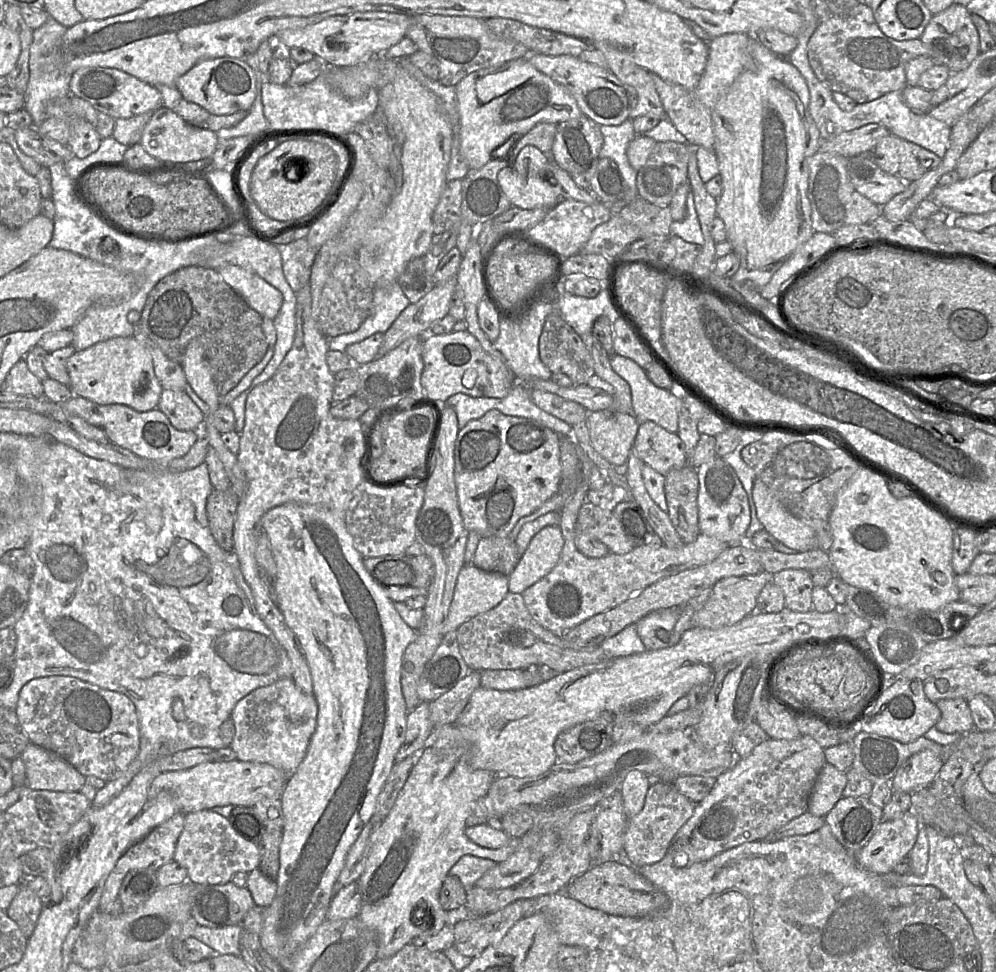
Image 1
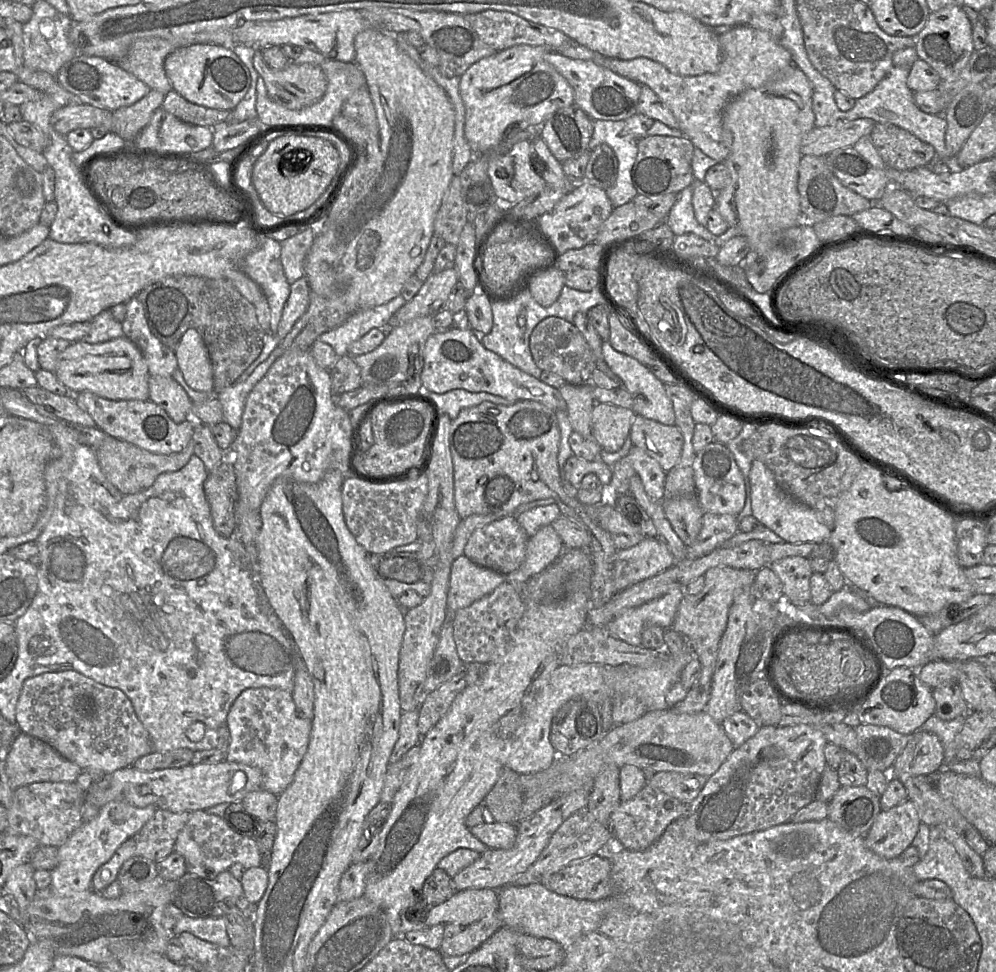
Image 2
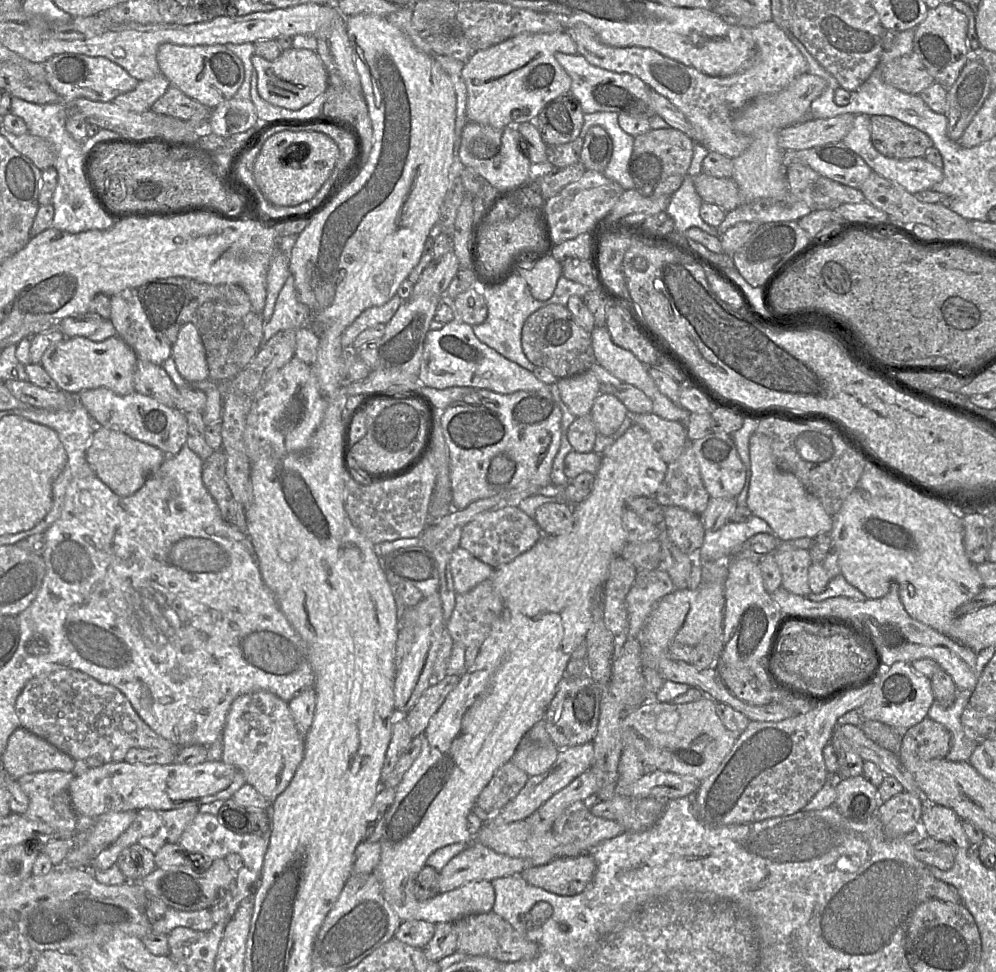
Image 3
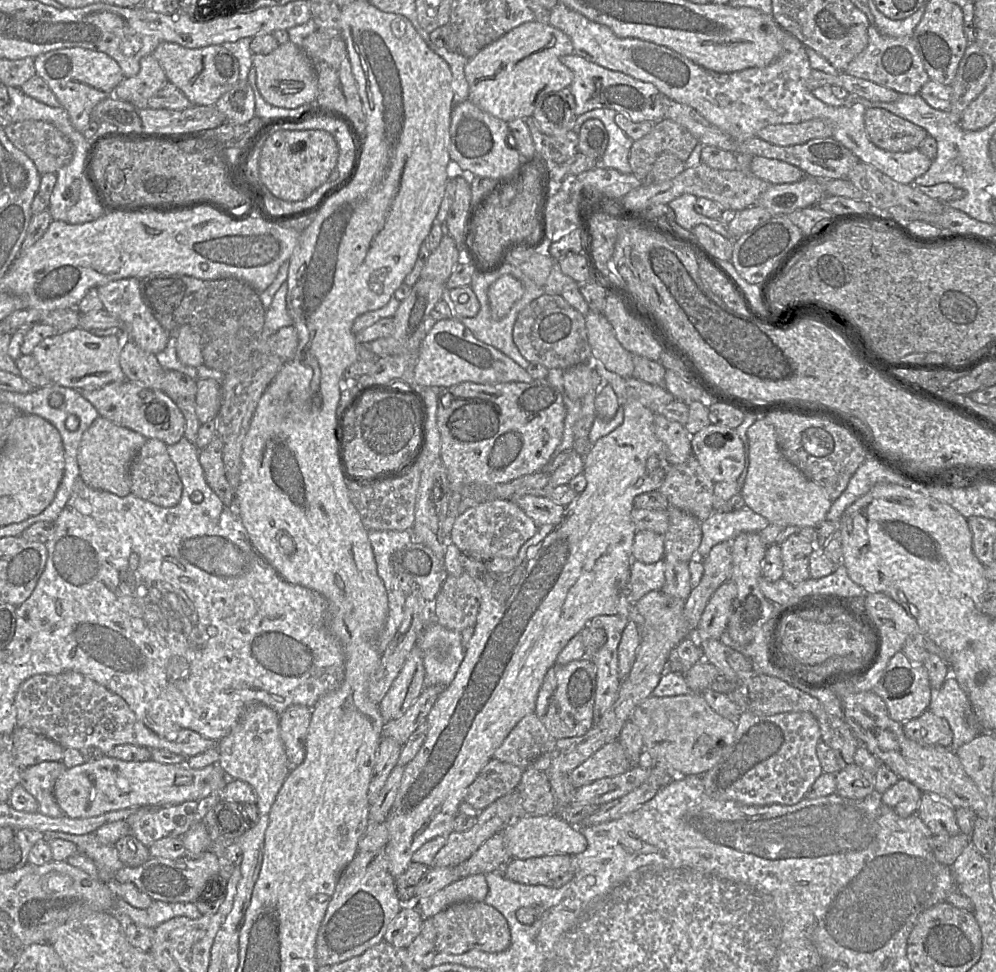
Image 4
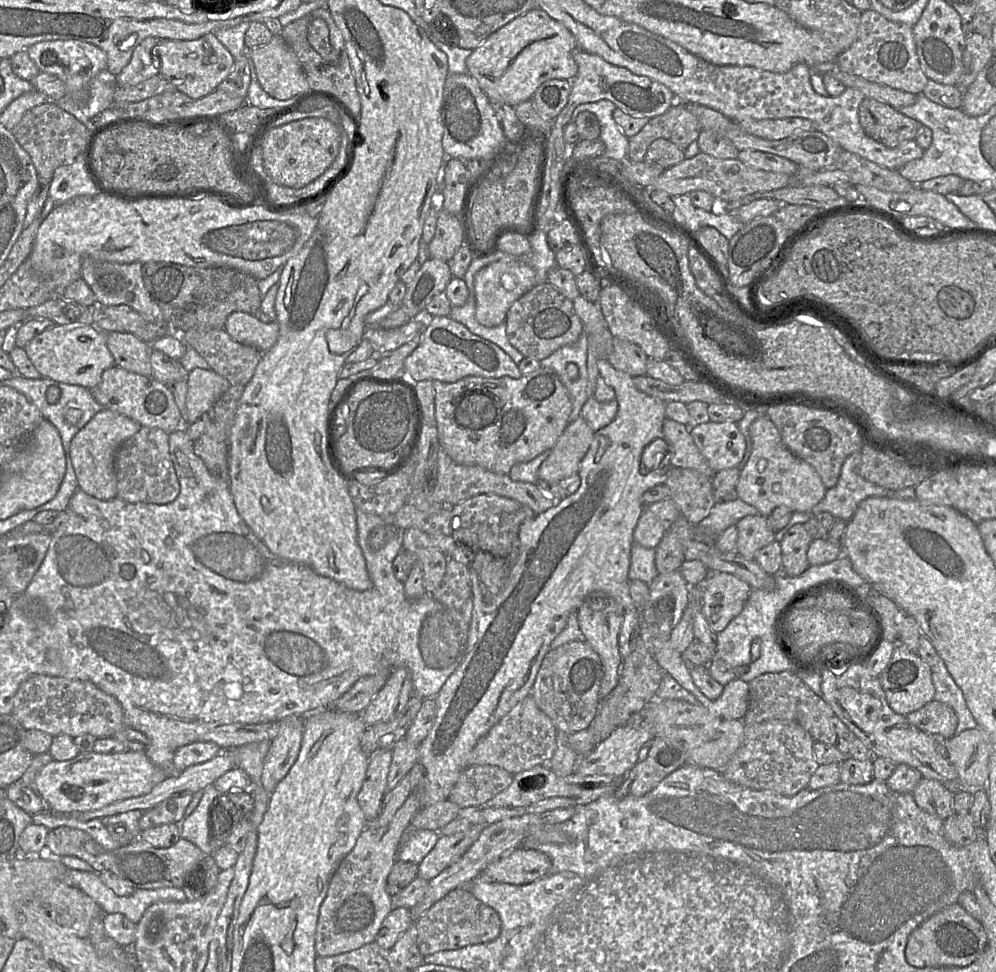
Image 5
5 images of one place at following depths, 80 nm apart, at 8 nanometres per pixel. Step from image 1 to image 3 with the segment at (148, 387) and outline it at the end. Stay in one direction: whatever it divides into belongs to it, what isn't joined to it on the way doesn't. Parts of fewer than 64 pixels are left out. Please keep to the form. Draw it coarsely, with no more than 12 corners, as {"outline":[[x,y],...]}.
{"outline":[[118,336],[50,345],[40,365],[60,390],[135,391],[134,350]]}

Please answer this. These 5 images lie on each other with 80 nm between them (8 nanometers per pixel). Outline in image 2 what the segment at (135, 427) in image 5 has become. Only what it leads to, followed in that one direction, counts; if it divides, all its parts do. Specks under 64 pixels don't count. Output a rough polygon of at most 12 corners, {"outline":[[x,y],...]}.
{"outline":[[107,435],[95,454],[123,494],[149,488],[194,454],[156,454]]}

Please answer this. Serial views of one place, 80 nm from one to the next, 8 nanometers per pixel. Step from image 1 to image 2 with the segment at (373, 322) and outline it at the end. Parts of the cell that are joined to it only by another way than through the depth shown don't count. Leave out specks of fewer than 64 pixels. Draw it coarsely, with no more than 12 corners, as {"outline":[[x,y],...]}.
{"outline":[[406,302],[386,304],[356,311],[318,339],[338,356],[370,330],[389,329]]}

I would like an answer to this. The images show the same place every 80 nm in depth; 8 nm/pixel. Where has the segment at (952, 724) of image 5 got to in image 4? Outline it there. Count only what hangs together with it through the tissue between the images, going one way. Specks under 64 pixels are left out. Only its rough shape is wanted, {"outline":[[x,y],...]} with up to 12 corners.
{"outline":[[929,709],[903,724],[905,735],[922,745],[949,748],[948,722]]}

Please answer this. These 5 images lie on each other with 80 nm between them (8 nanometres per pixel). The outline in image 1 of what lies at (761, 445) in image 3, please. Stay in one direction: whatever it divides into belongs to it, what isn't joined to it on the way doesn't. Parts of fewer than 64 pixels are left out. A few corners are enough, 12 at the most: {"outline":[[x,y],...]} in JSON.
{"outline":[[759,478],[757,518],[794,551],[817,547],[814,529],[792,515]]}

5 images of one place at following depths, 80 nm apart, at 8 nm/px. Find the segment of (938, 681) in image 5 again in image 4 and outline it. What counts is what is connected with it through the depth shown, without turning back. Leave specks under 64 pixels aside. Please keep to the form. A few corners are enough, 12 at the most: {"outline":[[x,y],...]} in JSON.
{"outline":[[951,674],[931,691],[928,709],[948,722],[955,753],[978,734],[972,707]]}

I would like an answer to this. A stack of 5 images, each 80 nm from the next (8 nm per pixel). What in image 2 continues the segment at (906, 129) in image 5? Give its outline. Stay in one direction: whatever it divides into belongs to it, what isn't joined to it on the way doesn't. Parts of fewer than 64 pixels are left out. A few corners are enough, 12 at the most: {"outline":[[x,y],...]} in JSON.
{"outline":[[893,124],[870,137],[896,170],[927,166],[932,145]]}

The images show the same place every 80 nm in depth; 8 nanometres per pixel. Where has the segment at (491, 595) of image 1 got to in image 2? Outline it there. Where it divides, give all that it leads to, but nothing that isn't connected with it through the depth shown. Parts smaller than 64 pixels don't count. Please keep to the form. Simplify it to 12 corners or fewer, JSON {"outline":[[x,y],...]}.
{"outline":[[463,554],[452,563],[448,610],[490,594],[505,575]]}

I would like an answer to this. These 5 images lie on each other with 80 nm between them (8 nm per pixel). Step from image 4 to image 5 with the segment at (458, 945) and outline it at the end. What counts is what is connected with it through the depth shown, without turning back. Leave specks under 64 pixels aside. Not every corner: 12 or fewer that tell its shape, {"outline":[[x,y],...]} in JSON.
{"outline":[[455,888],[414,921],[422,955],[499,937],[498,913]]}

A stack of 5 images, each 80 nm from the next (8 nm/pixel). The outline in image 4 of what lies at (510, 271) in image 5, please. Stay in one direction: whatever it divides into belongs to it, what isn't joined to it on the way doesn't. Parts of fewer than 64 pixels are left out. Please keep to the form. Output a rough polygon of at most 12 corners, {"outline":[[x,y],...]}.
{"outline":[[503,275],[488,289],[491,318],[502,320],[523,296]]}

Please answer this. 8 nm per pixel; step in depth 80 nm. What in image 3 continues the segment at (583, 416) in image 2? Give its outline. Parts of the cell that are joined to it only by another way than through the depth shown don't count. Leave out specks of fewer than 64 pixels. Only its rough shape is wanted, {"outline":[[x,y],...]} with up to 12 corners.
{"outline":[[591,370],[557,381],[576,418],[591,413],[601,385]]}

